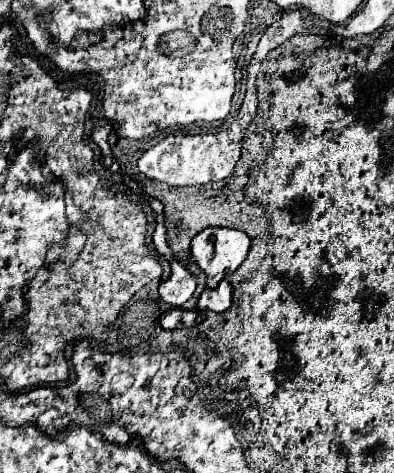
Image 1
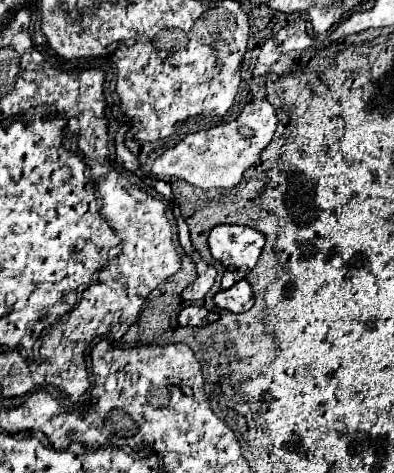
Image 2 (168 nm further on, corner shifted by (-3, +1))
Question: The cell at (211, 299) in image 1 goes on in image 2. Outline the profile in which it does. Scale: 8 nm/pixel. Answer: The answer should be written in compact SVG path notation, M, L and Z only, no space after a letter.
M241 280L241 282L235 282L233 288L217 292L215 304L223 310L241 314L241 312L247 312L255 304L255 294L253 294L251 284L247 280Z

